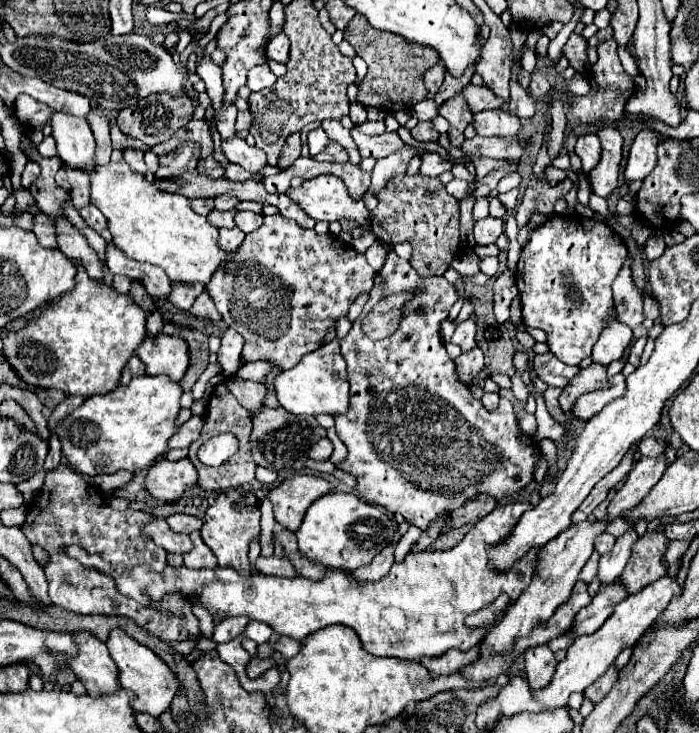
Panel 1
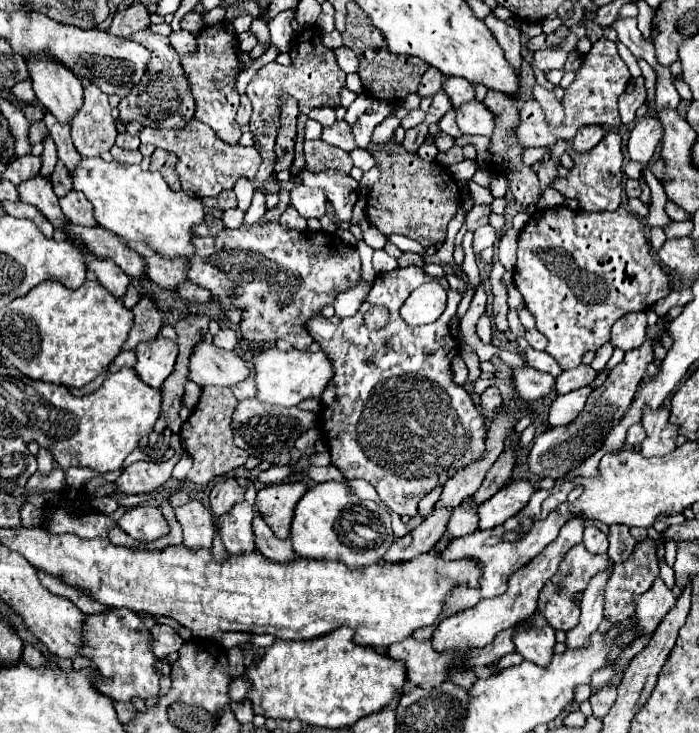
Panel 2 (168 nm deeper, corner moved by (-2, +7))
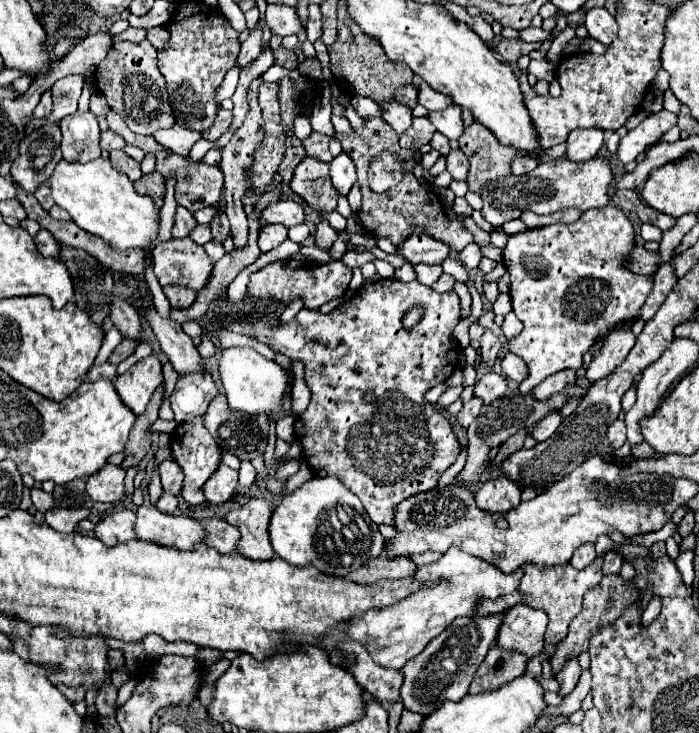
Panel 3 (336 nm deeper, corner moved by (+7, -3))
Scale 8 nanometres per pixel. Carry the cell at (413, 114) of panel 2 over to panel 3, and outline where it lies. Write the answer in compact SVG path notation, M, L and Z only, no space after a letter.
M391 100L391 102L381 102L379 108L383 110L381 118L387 124L391 124L397 134L403 134L411 126L413 116L411 116L411 110L405 108L405 104L397 104L395 100Z

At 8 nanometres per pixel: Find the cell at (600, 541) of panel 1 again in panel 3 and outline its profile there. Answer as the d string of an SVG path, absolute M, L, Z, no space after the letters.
M585 544L585 546L581 546L581 548L577 548L577 552L573 552L573 558L569 560L569 564L573 566L573 568L577 568L577 570L581 570L581 568L585 568L585 566L589 566L593 560L595 560L595 546L593 544Z

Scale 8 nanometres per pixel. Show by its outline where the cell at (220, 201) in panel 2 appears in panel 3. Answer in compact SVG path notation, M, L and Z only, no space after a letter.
M219 210L219 214L213 218L213 222L209 224L213 228L213 240L211 242L217 242L217 244L223 244L225 238L229 236L229 220L225 216L223 210Z

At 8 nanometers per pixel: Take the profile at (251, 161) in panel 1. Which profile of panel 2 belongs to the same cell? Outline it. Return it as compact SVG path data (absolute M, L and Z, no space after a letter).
M220 24L208 26L194 34L198 40L198 54L196 56L180 56L180 64L184 68L184 74L190 82L192 94L196 98L196 114L194 118L208 124L218 138L226 144L238 144L240 142L240 124L236 122L236 110L240 104L240 96L234 88L234 74L240 72L238 66L238 40L232 32L226 32Z

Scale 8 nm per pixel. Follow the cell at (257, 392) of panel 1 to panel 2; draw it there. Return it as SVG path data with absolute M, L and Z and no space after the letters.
M200 342L190 358L190 380L198 386L236 386L250 376L246 362L236 354L214 344Z

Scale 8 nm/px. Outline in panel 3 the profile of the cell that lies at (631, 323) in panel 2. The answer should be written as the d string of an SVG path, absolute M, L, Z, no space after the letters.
M631 330L611 332L605 344L597 352L593 352L593 360L587 366L587 374L585 374L587 380L595 382L609 376L625 360L625 356L631 352L633 346L635 346L635 336Z

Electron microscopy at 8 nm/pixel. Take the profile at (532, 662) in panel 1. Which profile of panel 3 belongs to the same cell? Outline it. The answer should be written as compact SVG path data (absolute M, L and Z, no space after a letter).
M517 604L505 612L497 644L505 650L519 650L533 658L543 652L543 634L547 628L545 612Z

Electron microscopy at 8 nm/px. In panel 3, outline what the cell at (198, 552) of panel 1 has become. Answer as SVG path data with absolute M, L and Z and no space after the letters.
M163 492L163 494L159 496L159 500L157 500L157 508L159 508L161 512L167 512L167 514L177 512L177 510L179 510L179 508L177 508L177 496Z

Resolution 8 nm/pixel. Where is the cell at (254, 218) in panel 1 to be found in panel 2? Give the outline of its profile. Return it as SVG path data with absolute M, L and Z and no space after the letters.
M230 208L230 210L224 212L222 222L224 222L226 228L238 228L244 222L244 212L240 208Z

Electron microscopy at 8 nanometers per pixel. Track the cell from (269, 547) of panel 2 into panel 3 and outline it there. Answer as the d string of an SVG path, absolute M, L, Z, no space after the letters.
M199 516L197 520L201 520L201 524L205 524L205 546L217 548L223 554L229 552L237 552L235 546L239 542L239 530L231 524L225 524L225 520L219 518L203 518Z

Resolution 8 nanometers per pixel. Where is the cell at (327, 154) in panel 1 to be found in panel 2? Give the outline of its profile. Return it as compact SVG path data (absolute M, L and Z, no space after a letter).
M306 140L304 156L306 156L306 168L312 172L322 172L326 168L350 172L350 168L352 168L352 160L350 160L348 152L338 150L322 140Z

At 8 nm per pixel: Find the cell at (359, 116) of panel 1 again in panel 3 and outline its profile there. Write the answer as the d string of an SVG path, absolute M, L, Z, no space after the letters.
M345 152L339 154L337 158L333 158L333 162L331 162L331 180L333 180L333 188L337 188L339 196L347 196L349 190L353 188L353 184L357 182L353 160Z

